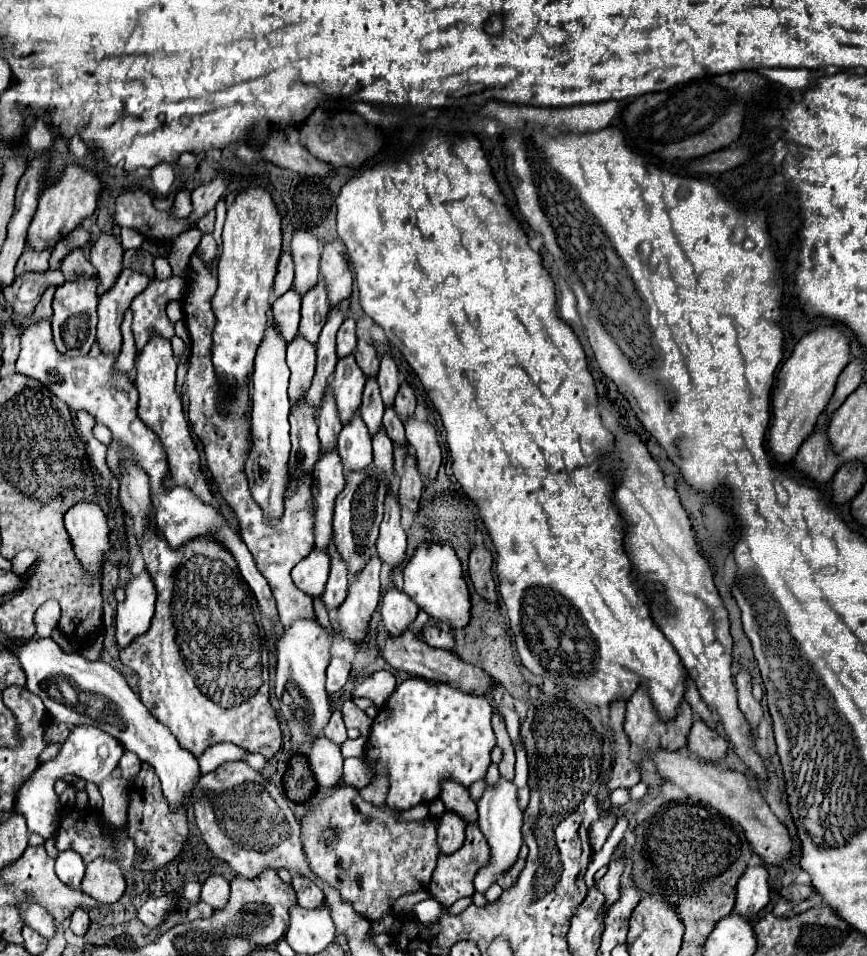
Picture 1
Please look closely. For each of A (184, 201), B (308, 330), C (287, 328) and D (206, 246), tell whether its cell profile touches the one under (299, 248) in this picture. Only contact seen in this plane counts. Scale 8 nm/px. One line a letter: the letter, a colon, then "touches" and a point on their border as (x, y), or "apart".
A: apart
B: touches (312, 286)
C: touches (297, 291)
D: apart

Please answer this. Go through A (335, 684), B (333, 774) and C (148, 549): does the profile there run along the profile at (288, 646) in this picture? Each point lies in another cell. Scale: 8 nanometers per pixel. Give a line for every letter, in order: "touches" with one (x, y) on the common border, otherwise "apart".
A: touches (325, 678)
B: touches (311, 743)
C: touches (279, 715)

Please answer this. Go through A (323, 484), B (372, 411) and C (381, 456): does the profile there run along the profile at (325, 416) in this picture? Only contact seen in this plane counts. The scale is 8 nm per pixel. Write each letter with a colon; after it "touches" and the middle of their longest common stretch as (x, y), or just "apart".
A: touches (328, 450)
B: apart
C: apart

